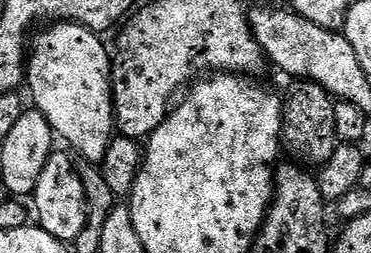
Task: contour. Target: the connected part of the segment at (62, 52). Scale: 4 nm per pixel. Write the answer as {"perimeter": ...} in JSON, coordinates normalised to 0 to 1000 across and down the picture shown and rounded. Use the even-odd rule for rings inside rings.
{"perimeter":[[[159,87],[148,103],[116,130],[111,130],[94,158],[86,162],[78,225],[70,265],[70,328],[78,340],[84,372],[94,395],[92,415],[124,462],[127,482],[135,490],[140,518],[159,542],[159,534],[197,585],[202,585],[229,628],[256,640],[256,648],[275,644],[275,632],[294,585],[313,510],[310,447],[305,419],[302,379],[302,320],[299,320],[299,221],[291,221],[280,174],[272,166],[275,150],[259,123],[237,115],[213,91]]]}

